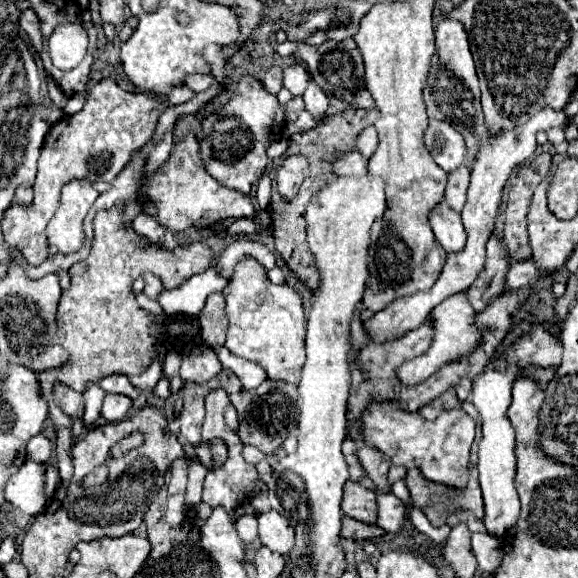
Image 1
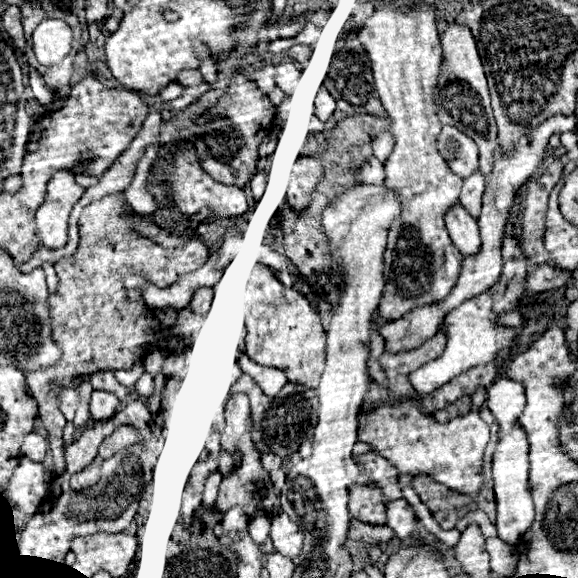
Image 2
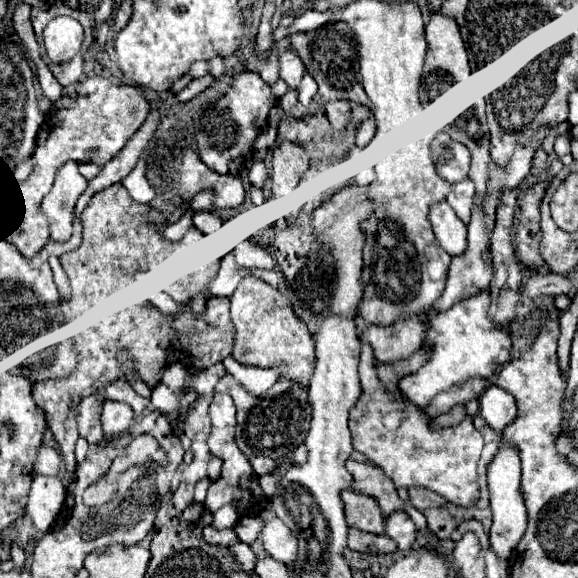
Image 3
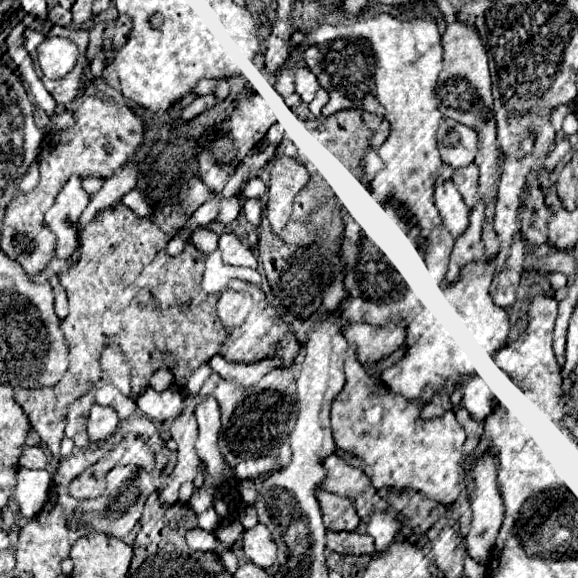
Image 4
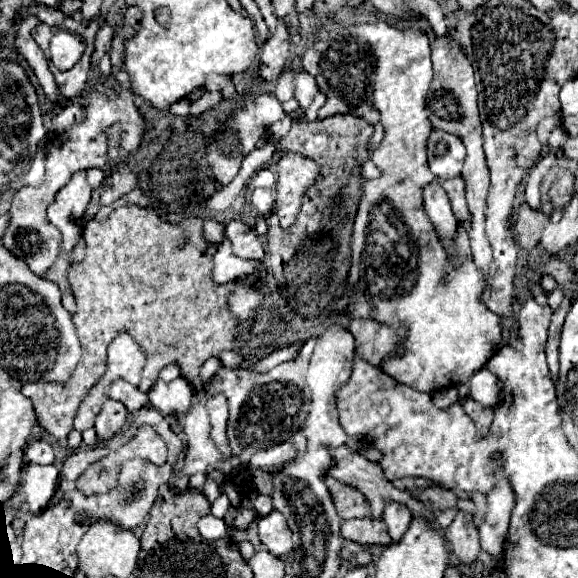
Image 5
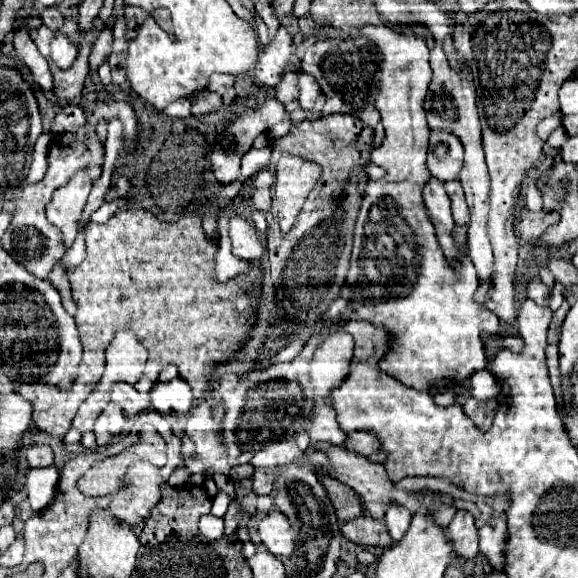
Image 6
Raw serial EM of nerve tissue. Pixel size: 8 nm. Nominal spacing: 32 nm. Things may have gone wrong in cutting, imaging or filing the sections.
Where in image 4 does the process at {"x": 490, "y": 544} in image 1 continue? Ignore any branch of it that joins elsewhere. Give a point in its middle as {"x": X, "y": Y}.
{"x": 478, "y": 573}

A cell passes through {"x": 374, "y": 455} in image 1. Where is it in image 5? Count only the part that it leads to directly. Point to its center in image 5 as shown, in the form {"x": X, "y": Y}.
{"x": 352, "y": 469}

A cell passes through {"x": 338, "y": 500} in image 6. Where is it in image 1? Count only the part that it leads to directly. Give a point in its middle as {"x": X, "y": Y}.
{"x": 359, "y": 502}

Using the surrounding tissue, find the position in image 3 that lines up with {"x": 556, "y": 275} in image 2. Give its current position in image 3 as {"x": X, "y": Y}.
{"x": 548, "y": 283}

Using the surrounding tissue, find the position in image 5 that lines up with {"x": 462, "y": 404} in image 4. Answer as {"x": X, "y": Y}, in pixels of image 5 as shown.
{"x": 470, "y": 397}

